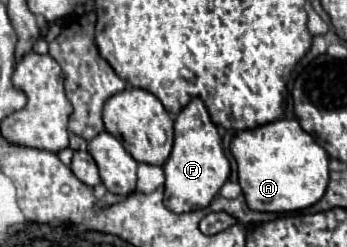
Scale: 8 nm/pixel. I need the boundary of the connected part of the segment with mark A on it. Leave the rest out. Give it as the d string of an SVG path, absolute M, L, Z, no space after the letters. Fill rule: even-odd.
M278 119L254 131L242 131L232 139L230 149L238 163L238 183L252 211L302 211L318 203L326 193L328 153L296 119Z

